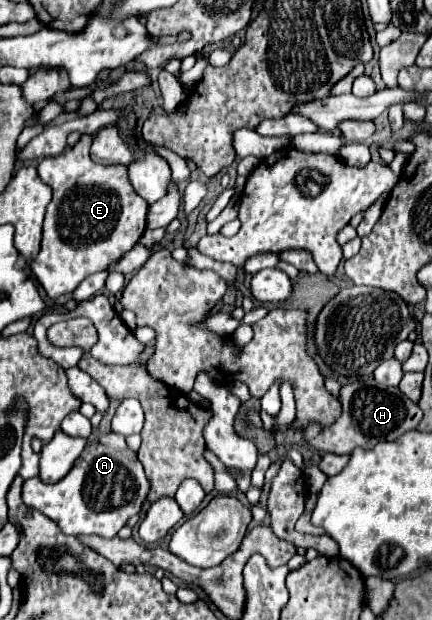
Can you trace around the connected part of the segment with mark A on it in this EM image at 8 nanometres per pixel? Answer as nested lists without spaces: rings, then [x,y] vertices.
[[[109,431],[95,443],[89,443],[75,461],[73,469],[57,483],[43,483],[39,477],[23,483],[21,499],[27,507],[41,511],[57,523],[65,535],[99,535],[115,537],[129,517],[137,515],[149,493],[149,479],[137,453],[127,447],[125,437]]]

